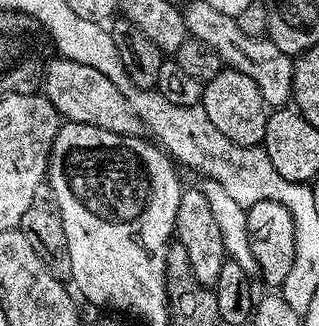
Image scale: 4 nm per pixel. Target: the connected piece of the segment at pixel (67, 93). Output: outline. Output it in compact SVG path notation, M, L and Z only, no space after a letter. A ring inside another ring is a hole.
M57 56L56 61L49 60L42 74L42 93L48 102L59 111L61 118L77 121L90 127L98 127L106 131L120 133L124 137L138 137L145 132L140 117L128 106L127 99L94 67L86 67L86 63L71 61Z

